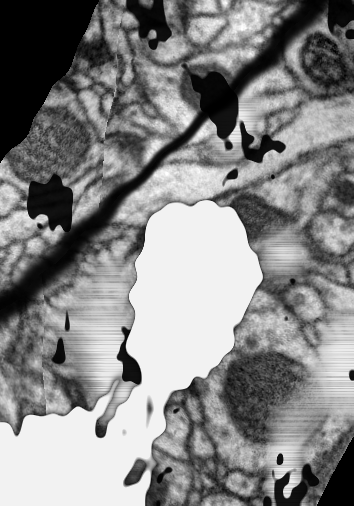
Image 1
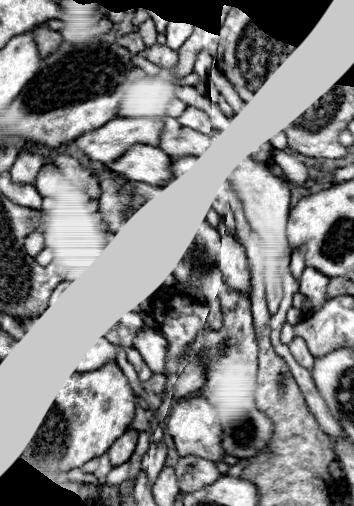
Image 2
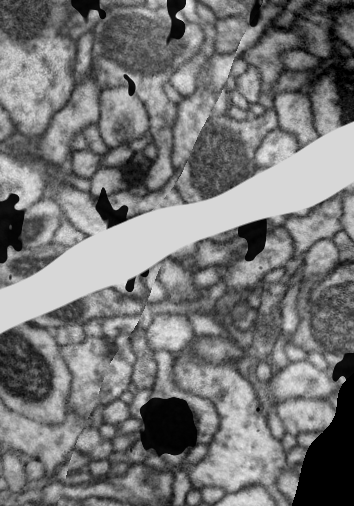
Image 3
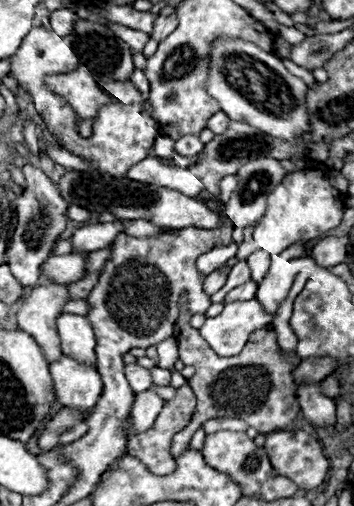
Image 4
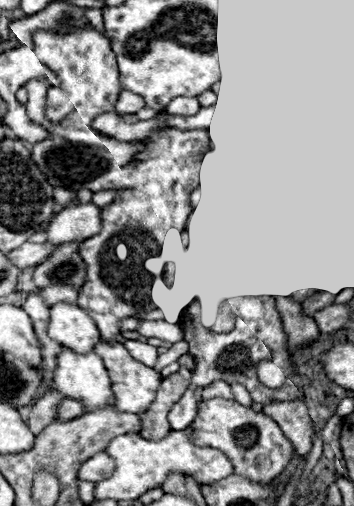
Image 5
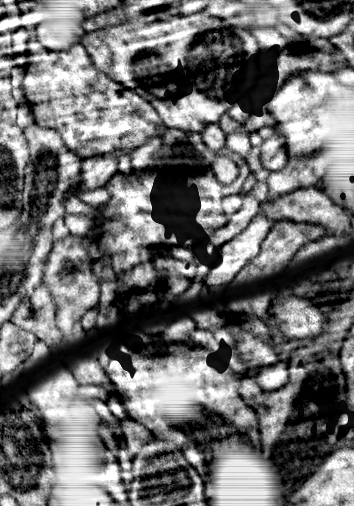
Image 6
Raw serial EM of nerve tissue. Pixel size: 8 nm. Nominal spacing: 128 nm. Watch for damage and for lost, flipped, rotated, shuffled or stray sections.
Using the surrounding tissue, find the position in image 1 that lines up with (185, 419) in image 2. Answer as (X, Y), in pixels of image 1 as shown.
(318, 244)

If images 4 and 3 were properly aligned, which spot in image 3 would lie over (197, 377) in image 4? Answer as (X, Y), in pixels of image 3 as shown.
(172, 84)

